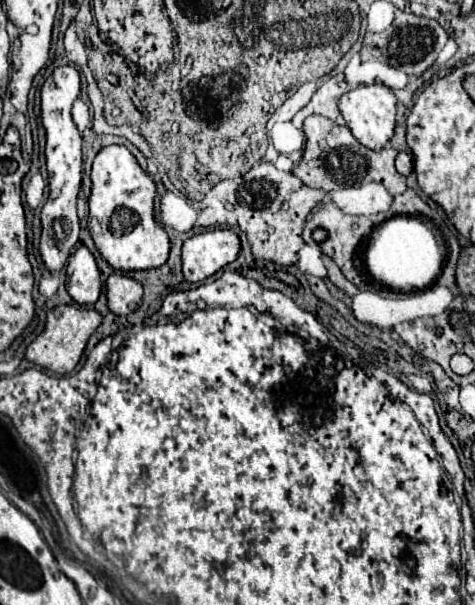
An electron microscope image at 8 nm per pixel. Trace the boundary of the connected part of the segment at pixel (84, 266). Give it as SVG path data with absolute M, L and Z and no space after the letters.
M78 247L68 259L66 289L70 297L80 305L94 305L102 291L100 269L88 247Z

